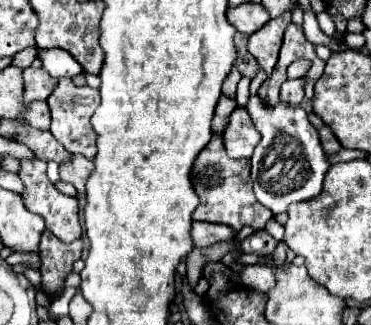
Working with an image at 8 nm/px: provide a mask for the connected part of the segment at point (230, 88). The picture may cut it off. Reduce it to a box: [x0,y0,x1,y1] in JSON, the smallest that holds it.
[222,66,242,98]

